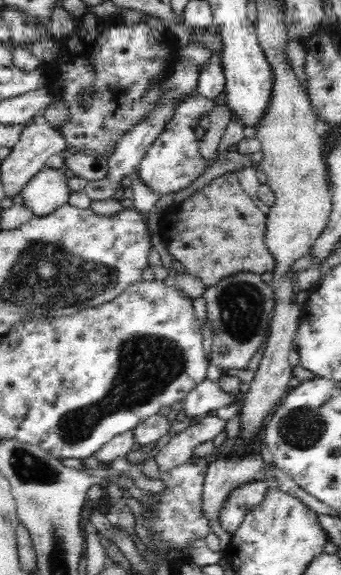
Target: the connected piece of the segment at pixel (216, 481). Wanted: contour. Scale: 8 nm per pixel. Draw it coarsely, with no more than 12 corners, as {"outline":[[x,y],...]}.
{"outline":[[233,454],[209,463],[201,513],[223,552],[232,535],[220,525],[228,494],[249,481],[266,481],[262,455]]}

